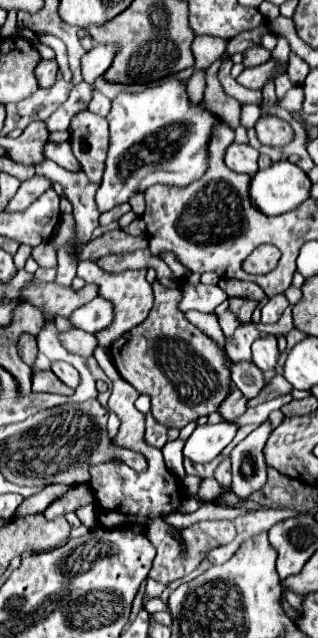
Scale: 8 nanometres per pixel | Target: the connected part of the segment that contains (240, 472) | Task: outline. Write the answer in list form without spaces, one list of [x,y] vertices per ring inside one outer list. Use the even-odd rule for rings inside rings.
[[[270,421],[254,429],[240,445],[232,451],[232,491],[240,499],[248,499],[254,491],[266,483],[266,461],[264,445],[270,437]]]

